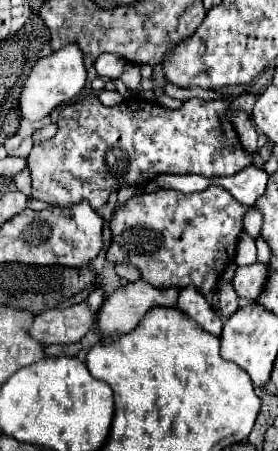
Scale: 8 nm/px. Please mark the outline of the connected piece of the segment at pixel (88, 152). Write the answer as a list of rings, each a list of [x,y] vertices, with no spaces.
[[[95,95],[83,97],[79,103],[61,109],[57,121],[59,131],[53,139],[33,145],[27,159],[33,179],[33,197],[49,205],[73,205],[87,199],[93,209],[99,209],[109,195],[123,185],[135,185],[161,173],[197,173],[203,177],[235,175],[251,163],[251,155],[241,149],[237,133],[227,119],[227,107],[229,103],[225,101],[189,99],[181,109],[171,111],[141,97],[129,97],[115,107],[105,107]]]

